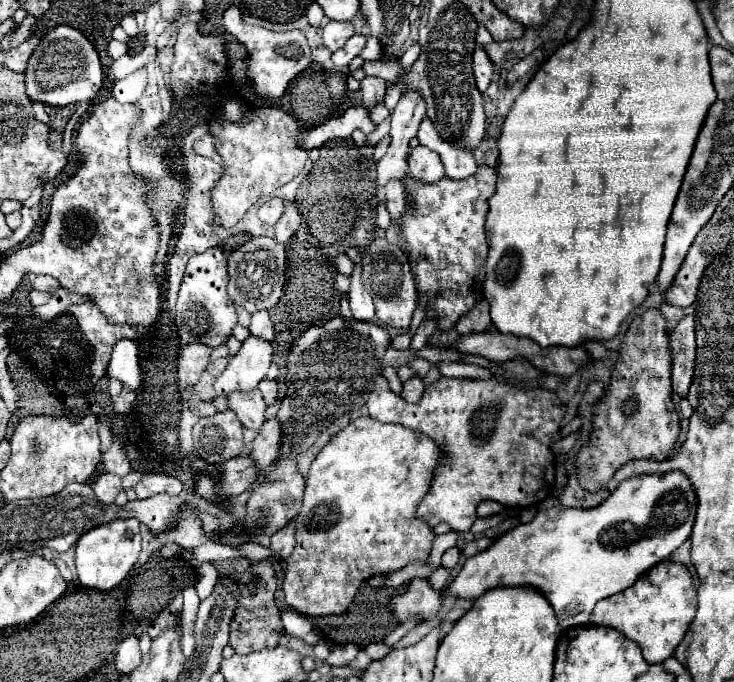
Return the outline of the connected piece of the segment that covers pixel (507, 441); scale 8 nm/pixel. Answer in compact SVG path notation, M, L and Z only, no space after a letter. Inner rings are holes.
M379 376L369 394L367 408L369 416L379 422L401 424L405 428L423 432L441 450L441 460L435 468L433 484L417 508L417 518L427 522L431 528L445 522L455 532L469 532L469 528L477 520L477 506L483 500L495 500L509 508L527 508L541 504L553 494L555 456L551 452L551 444L561 438L561 420L565 416L565 404L551 390L539 388L527 392L505 384L501 378L473 380L442 377L431 386L425 386L421 400L411 404L389 388L385 376Z

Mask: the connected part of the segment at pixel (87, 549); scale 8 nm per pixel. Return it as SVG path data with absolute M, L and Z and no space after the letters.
M135 518L115 520L111 524L97 526L97 528L89 530L87 534L83 534L83 538L79 538L77 550L75 550L79 582L85 588L93 588L93 590L101 590L101 592L117 586L139 558L139 552L141 552L141 536L139 534L141 534L141 524Z

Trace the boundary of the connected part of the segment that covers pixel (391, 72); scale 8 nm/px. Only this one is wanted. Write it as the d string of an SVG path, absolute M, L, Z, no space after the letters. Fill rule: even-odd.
M393 60L391 62L365 62L363 72L369 76L379 76L389 82L395 82L397 76L401 74L401 68L399 68L399 62L393 62Z

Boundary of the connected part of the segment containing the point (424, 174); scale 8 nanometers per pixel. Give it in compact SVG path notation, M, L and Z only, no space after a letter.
M415 146L409 154L409 174L417 180L423 180L423 182L437 182L443 178L443 164L439 162L439 154L435 154L433 150L427 150L427 146Z

